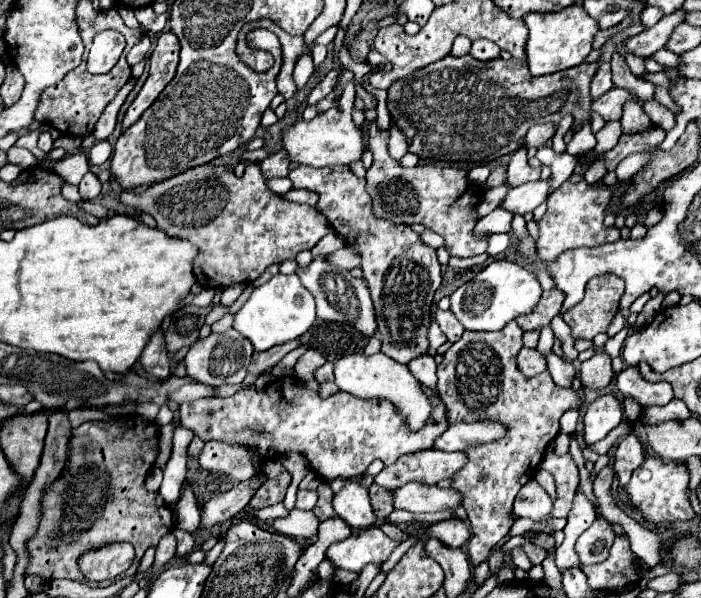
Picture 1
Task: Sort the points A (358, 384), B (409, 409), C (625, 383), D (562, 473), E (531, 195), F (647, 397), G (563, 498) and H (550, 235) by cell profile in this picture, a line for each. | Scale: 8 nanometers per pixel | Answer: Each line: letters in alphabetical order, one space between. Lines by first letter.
A B
C F
D G
E
H

